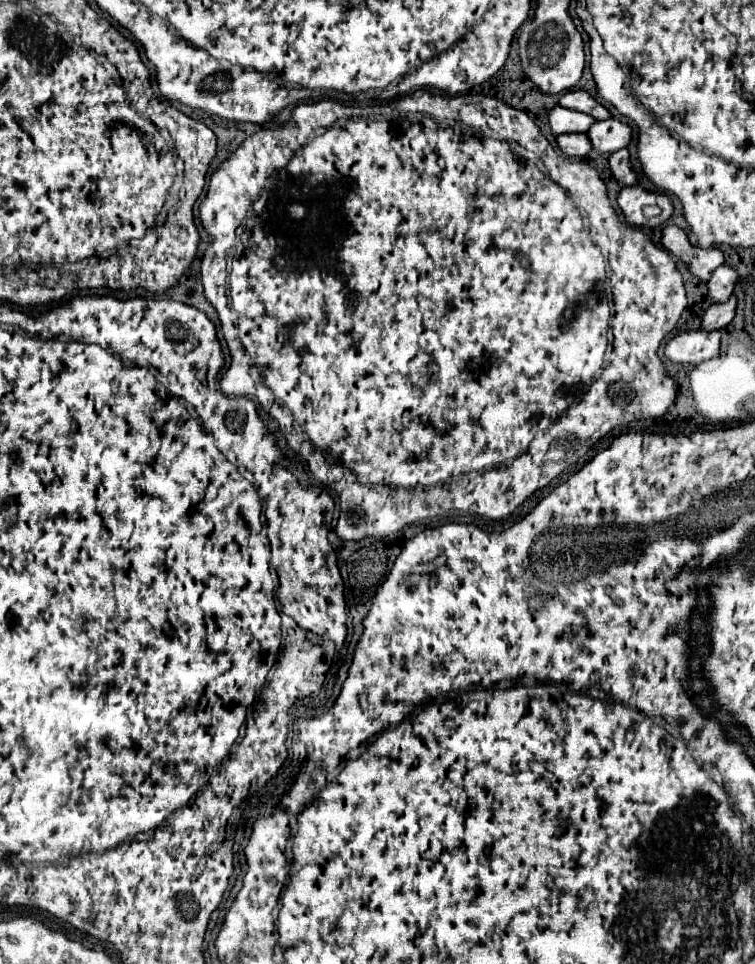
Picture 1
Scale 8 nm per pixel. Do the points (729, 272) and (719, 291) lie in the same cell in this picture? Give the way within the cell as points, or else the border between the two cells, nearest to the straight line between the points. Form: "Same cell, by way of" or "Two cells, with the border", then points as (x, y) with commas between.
Same cell, by way of (718, 286)

